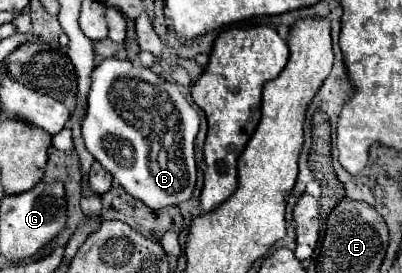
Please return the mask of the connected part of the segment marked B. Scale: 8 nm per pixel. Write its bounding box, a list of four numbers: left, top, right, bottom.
[82,59,200,209]

